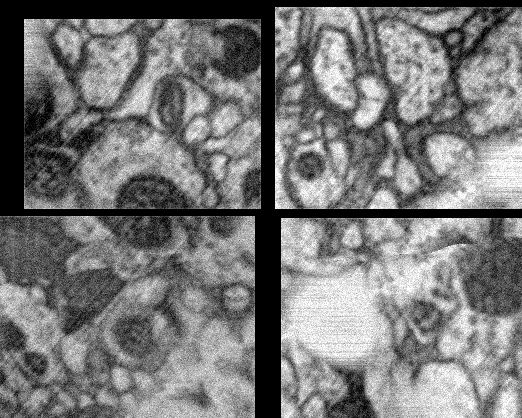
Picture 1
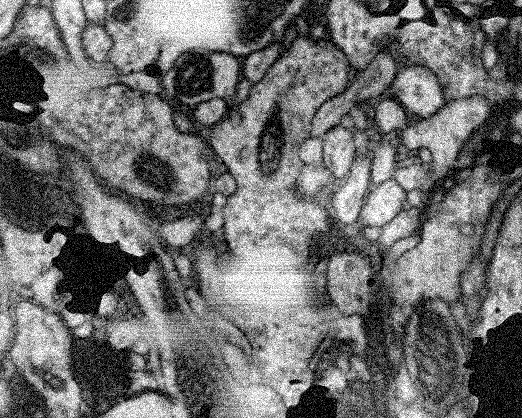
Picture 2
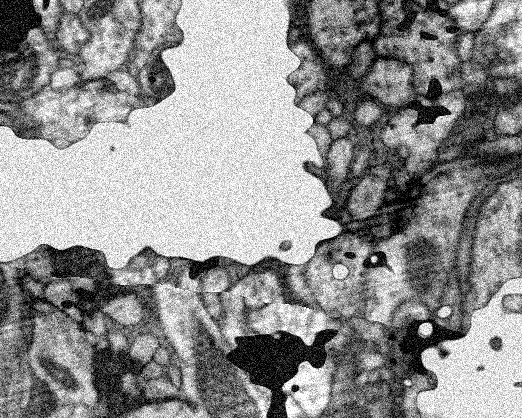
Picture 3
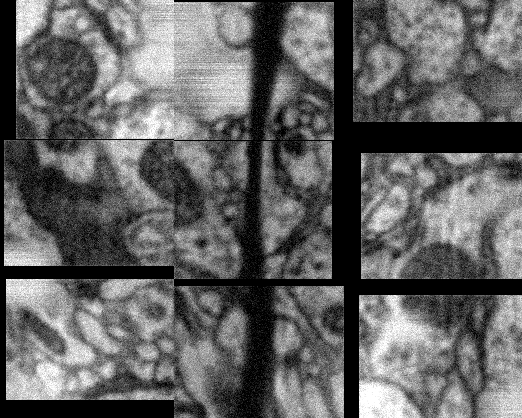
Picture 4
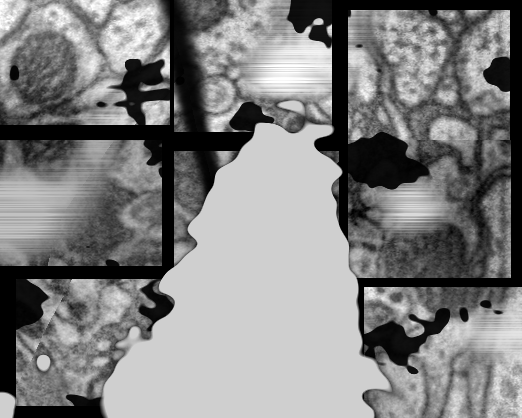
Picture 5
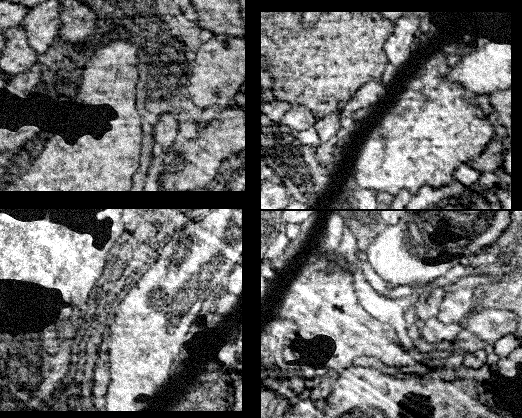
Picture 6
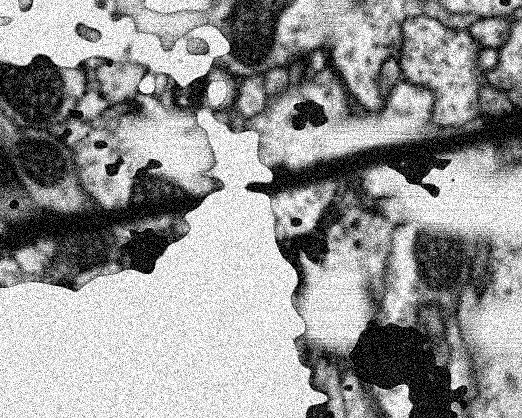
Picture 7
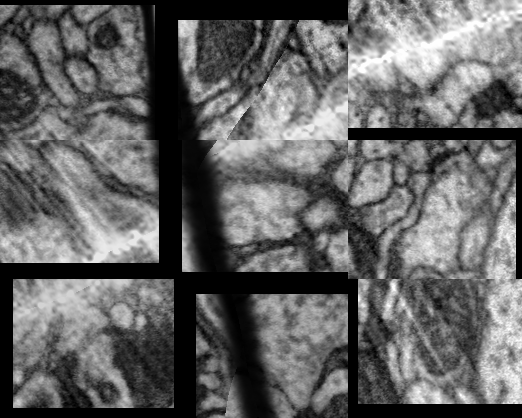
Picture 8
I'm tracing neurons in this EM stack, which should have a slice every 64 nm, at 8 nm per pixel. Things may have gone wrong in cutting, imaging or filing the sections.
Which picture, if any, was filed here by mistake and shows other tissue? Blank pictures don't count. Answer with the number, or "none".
6

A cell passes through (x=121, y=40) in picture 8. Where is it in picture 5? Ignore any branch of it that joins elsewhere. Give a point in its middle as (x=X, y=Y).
(x=133, y=34)

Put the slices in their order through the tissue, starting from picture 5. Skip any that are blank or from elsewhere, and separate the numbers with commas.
5, 1, 4, 7, 3, 2, 8

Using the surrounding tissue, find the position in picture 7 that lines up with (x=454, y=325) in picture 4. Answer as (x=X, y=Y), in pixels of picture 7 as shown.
(x=455, y=294)

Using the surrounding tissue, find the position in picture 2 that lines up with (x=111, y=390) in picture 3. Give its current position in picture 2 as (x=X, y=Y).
(x=90, y=385)

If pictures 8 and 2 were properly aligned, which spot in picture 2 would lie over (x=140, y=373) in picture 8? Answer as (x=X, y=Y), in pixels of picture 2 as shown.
(x=91, y=374)

